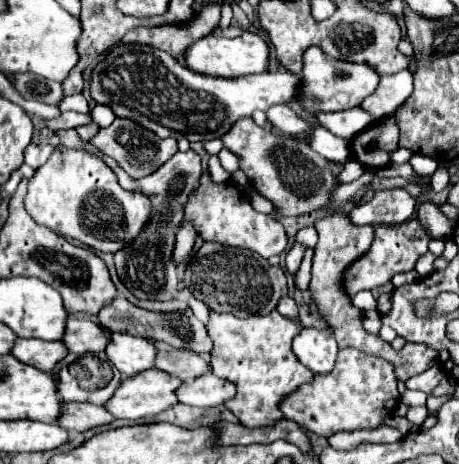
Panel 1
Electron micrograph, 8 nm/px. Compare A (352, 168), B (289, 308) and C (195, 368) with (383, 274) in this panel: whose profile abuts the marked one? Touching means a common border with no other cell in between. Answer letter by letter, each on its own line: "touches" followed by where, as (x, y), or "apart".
A: apart
B: apart
C: apart

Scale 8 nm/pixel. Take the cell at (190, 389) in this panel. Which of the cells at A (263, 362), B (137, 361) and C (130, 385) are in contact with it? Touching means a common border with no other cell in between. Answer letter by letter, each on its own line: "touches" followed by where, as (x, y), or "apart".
A: touches (228, 381)
B: apart
C: touches (176, 392)

